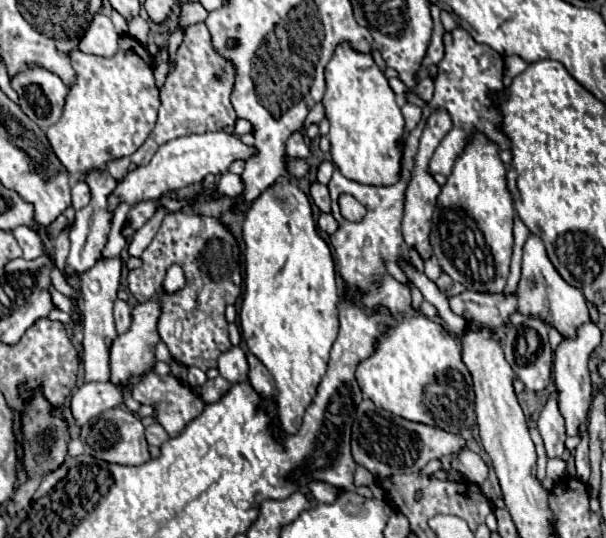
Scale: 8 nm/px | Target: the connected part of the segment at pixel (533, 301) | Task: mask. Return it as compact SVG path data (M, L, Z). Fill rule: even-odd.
M529 234L525 246L523 246L523 274L517 286L517 298L519 298L519 312L525 316L533 316L545 322L551 322L561 334L573 338L575 330L579 324L589 322L589 312L587 312L587 302L581 290L569 286L551 260L547 258L547 250L543 240L537 234Z

